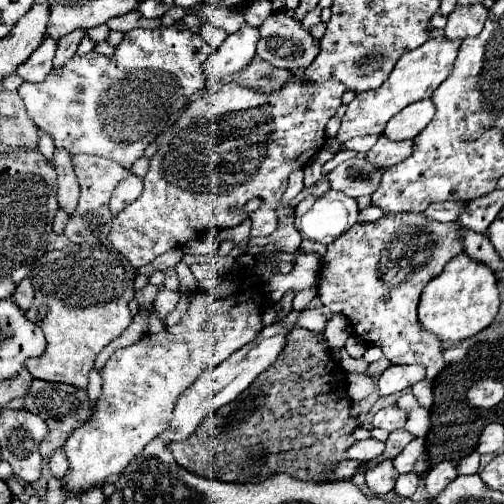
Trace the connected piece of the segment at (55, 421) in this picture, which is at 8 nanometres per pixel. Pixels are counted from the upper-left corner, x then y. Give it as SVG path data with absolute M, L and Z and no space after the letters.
M39 379L33 381L29 393L25 395L25 409L31 411L31 413L35 413L35 415L39 415L49 425L49 433L43 439L43 443L39 445L39 453L41 453L41 457L45 461L49 461L53 457L53 453L65 445L67 437L75 429L79 429L83 423L87 423L93 417L93 413L95 413L95 407L89 401L87 389L71 387L71 385L65 385L65 383L39 381Z

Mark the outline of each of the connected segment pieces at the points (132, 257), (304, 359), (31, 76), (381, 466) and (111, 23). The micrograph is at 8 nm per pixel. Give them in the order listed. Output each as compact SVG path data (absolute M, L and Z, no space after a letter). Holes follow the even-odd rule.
M291 73L287 83L271 93L255 91L255 87L243 87L237 81L231 81L199 95L187 105L173 129L159 137L159 149L151 157L151 167L145 175L145 189L139 199L113 217L109 241L133 267L143 267L161 253L181 249L197 239L199 231L235 227L243 219L253 221L253 237L271 235L277 227L275 205L287 189L289 175L303 169L309 159L321 151L325 143L325 125L341 105L343 91L343 83L335 79L329 79L327 83L311 83L305 75ZM253 197L261 197L265 205L253 213L245 213L243 205Z
M293 327L287 333L287 343L283 351L275 359L275 363L267 367L263 379L255 379L251 387L235 401L223 405L219 411L213 411L213 415L209 415L191 437L171 443L169 449L173 451L175 461L187 471L209 479L231 483L257 483L265 477L287 473L299 481L317 481L325 469L331 469L339 461L347 459L345 449L355 441L351 437L351 431L359 425L359 421L351 419L349 407L351 399L347 397L347 377L341 365L337 365L333 357L325 353L323 343L315 333ZM317 371L325 371L325 393L319 395L315 395L315 377L319 377ZM255 387L263 387L263 405L255 405Z
M45 37L43 43L37 47L37 51L23 65L17 67L17 75L29 83L43 81L51 73L51 59L55 55L55 49L57 49L57 43Z
M385 459L381 463L377 463L373 469L367 469L365 471L365 479L367 479L367 485L373 493L389 493L397 481L399 473L395 471L393 467L393 459Z
M131 11L131 13L127 13L127 15L109 19L109 21L107 21L107 27L109 27L111 31L121 31L121 33L127 33L127 31L137 29L137 27L157 29L157 27L161 27L161 19L147 19L147 17L143 17L139 11Z

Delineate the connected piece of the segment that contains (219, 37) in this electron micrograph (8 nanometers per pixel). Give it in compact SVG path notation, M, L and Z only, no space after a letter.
M203 25L201 27L201 37L211 45L211 47L219 47L225 39L227 39L227 31L223 31L223 29L219 29L219 27L215 27L215 25Z

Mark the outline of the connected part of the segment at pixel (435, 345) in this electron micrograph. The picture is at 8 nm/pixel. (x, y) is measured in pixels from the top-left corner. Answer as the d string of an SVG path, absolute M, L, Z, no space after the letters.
M387 213L375 223L355 223L349 231L339 235L331 245L327 245L327 253L321 259L319 271L319 299L321 303L333 311L341 313L349 319L353 335L363 339L367 345L375 345L383 349L383 355L391 363L417 363L426 369L426 379L432 381L443 369L441 341L421 329L417 321L417 303L423 287L437 277L443 267L463 251L459 243L459 223L439 223L429 221L421 213Z

